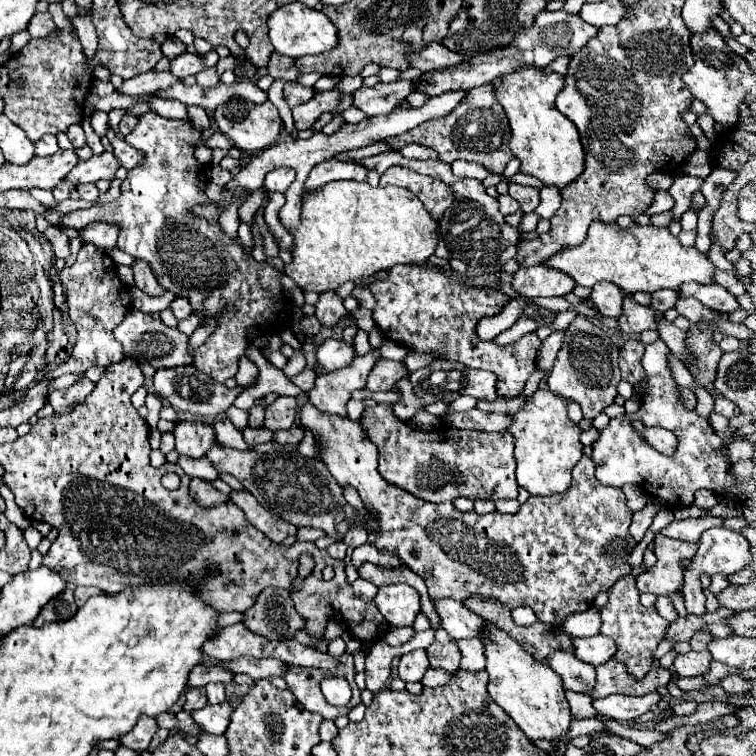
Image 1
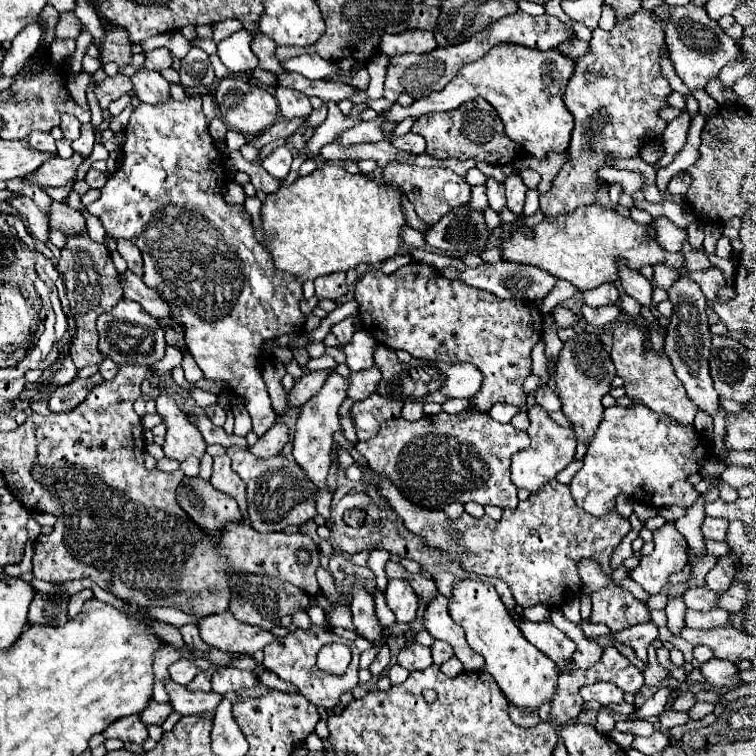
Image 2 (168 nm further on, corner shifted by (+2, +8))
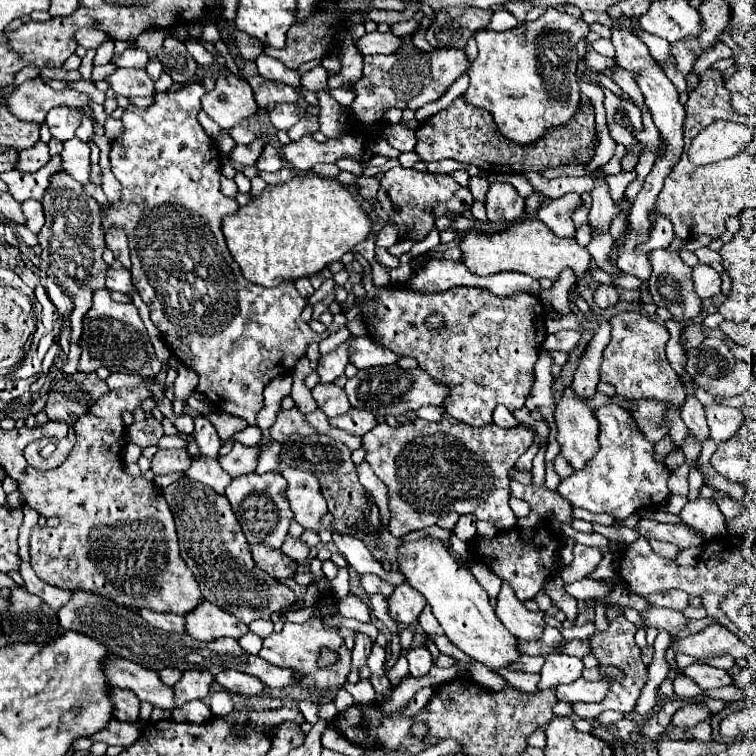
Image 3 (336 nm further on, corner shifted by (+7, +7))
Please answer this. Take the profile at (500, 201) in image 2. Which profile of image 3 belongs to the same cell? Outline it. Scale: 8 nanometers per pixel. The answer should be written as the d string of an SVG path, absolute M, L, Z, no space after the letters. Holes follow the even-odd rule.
M483 173L469 179L469 191L471 191L471 195L473 195L477 201L485 201L487 189L489 189L489 181L487 181L487 177L485 177Z

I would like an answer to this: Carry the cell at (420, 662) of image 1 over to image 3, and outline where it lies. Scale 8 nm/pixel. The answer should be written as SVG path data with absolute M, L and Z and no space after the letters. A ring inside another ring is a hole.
M421 647L421 649L409 649L407 651L407 661L409 661L409 673L413 677L425 677L431 669L431 653L429 649Z

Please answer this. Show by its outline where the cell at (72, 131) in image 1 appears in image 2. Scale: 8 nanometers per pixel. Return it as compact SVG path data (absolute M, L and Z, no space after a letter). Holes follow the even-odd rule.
M64 114L62 116L62 122L60 122L60 128L64 132L64 138L70 138L70 140L76 140L80 136L80 122L76 116L72 114Z

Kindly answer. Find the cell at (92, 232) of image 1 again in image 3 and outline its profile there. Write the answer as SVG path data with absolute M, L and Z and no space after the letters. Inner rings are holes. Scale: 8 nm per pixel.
M33 199L25 201L25 203L23 203L23 213L25 213L25 217L27 217L25 227L27 227L29 231L33 231L33 233L39 233L41 227L43 227L43 223L45 223L45 215L43 215L41 201L33 201Z

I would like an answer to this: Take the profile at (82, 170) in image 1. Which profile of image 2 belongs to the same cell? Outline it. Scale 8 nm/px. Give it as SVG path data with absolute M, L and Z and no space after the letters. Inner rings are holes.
M72 154L68 160L62 160L60 156L48 160L46 164L42 164L42 168L38 168L32 176L28 176L32 182L44 184L44 186L68 186L74 182L76 172L80 168L80 164L84 162L82 154Z

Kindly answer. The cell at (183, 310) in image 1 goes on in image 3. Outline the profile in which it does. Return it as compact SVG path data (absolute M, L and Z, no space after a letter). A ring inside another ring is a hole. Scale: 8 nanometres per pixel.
M121 267L121 269L109 269L107 271L107 279L105 279L105 287L109 291L119 291L119 293L129 293L131 291L131 273L129 269Z

